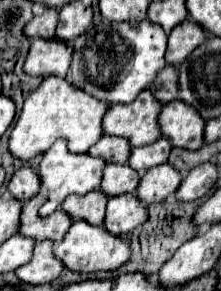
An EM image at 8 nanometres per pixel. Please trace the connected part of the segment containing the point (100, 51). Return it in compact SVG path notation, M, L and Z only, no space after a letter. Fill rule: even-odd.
M101 21L93 25L77 41L71 43L73 47L73 61L67 73L67 79L77 89L91 93L99 101L107 105L129 103L135 99L143 89L147 89L157 73L165 67L165 49L167 49L167 35L159 25L151 21L123 21L113 27L113 21Z

